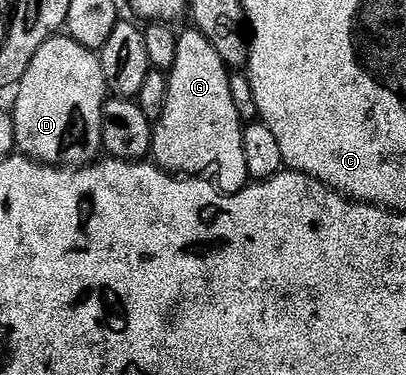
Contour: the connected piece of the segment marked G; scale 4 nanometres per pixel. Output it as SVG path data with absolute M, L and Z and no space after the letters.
M183 31L178 38L176 62L168 73L168 102L164 106L164 114L160 114L160 118L154 124L152 160L168 173L185 174L190 178L202 178L210 174L206 172L215 172L218 175L218 191L233 194L245 188L248 183L242 141L244 121L240 114L236 114L236 102L232 102L231 73L225 62L220 58L220 54L216 54L212 42L208 42L208 38L204 38L202 32L189 31Z

